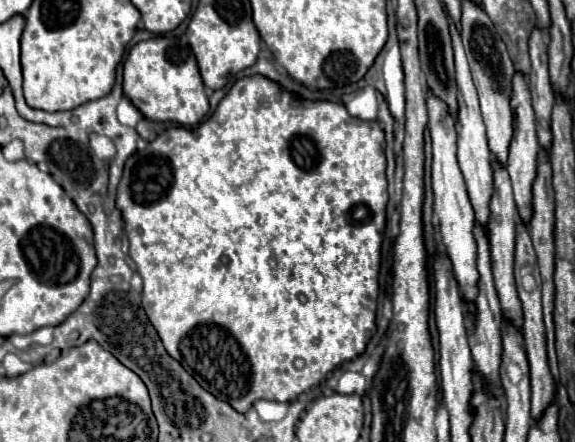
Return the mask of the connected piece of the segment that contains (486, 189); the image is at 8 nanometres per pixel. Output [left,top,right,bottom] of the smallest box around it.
[450,20,492,228]

